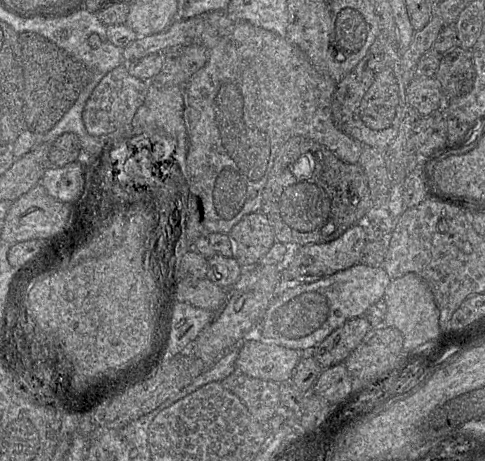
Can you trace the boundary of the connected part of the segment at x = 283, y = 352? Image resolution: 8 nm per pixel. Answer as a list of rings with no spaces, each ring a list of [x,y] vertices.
[[[245,341],[236,360],[236,371],[257,379],[289,383],[305,353],[308,352],[299,352],[267,341]]]

